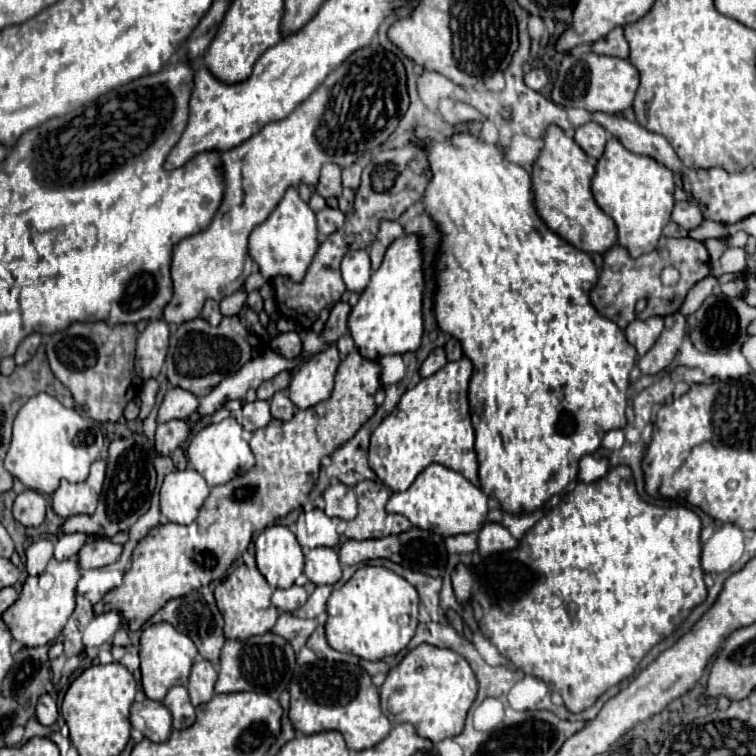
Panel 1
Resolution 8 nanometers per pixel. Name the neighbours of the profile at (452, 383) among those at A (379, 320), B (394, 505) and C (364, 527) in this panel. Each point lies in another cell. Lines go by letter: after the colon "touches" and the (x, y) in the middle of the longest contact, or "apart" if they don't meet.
A: apart
B: touches (444, 466)
C: touches (384, 485)

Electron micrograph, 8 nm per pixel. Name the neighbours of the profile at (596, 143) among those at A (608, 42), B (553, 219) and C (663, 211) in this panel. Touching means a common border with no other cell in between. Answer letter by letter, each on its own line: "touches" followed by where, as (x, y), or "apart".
A: apart
B: touches (582, 149)
C: touches (603, 149)

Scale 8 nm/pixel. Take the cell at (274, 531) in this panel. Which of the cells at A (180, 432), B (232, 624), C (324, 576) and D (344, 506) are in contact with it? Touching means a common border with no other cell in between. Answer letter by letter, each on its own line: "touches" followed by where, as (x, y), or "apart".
A: apart
B: touches (264, 577)
C: touches (303, 566)
D: apart

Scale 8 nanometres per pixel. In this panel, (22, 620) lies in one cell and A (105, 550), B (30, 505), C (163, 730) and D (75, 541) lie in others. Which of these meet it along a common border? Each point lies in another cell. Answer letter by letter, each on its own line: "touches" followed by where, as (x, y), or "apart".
A: touches (77, 564)
B: apart
C: apart
D: touches (63, 560)

